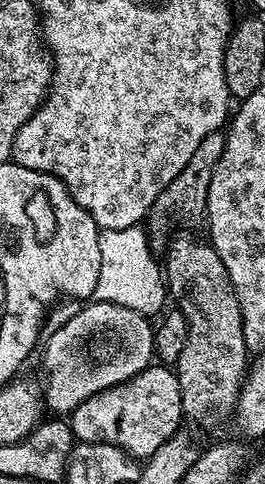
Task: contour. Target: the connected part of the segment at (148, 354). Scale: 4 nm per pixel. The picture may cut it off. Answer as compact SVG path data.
M94 302L82 305L78 314L73 314L53 335L45 346L45 370L49 373L49 383L43 386L43 402L46 407L58 410L65 416L72 412L85 398L109 390L121 382L133 378L141 370L146 370L154 361L154 327L149 327L150 319L131 308L123 308L110 302Z

